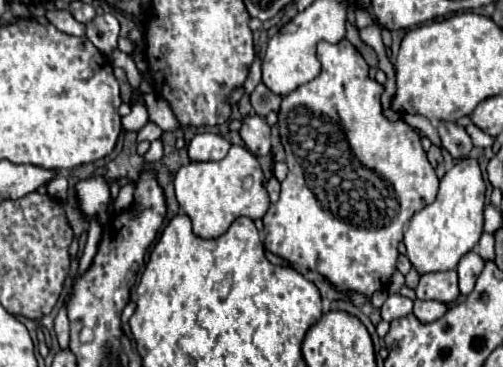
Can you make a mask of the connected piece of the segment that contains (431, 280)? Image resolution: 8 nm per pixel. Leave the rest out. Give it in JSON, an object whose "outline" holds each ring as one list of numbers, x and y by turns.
{"outline":[[445,271,445,273,421,275,421,281,415,293,417,293,417,299,431,299,431,301,441,301,445,305,451,305,459,299,457,273]]}

